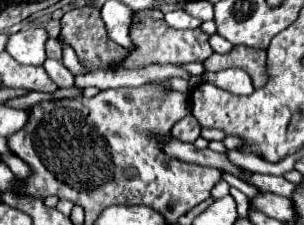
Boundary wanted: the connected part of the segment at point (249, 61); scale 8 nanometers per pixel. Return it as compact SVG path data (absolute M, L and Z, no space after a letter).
M237 45L233 47L229 53L213 53L205 63L205 71L209 73L217 73L229 67L239 67L243 71L247 71L253 79L253 87L259 89L265 81L265 49L255 49L255 47L245 47L245 45Z

